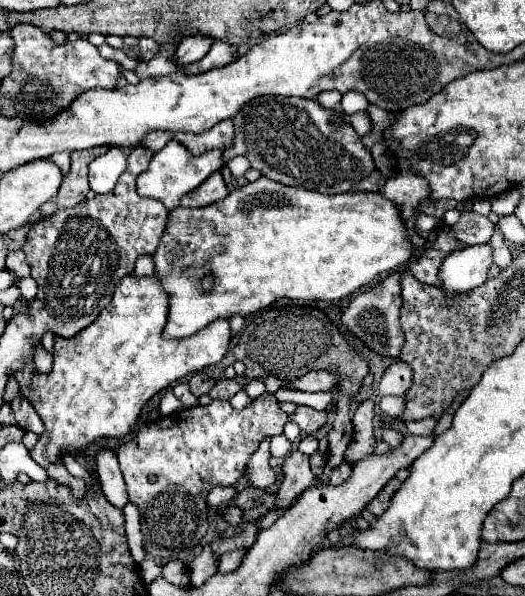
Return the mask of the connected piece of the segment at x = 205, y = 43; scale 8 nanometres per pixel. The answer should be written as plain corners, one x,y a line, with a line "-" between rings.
193,34
185,36
177,48
177,64
185,66
191,62
197,62
201,56
207,54
207,50
213,46
215,38
209,38
207,34

